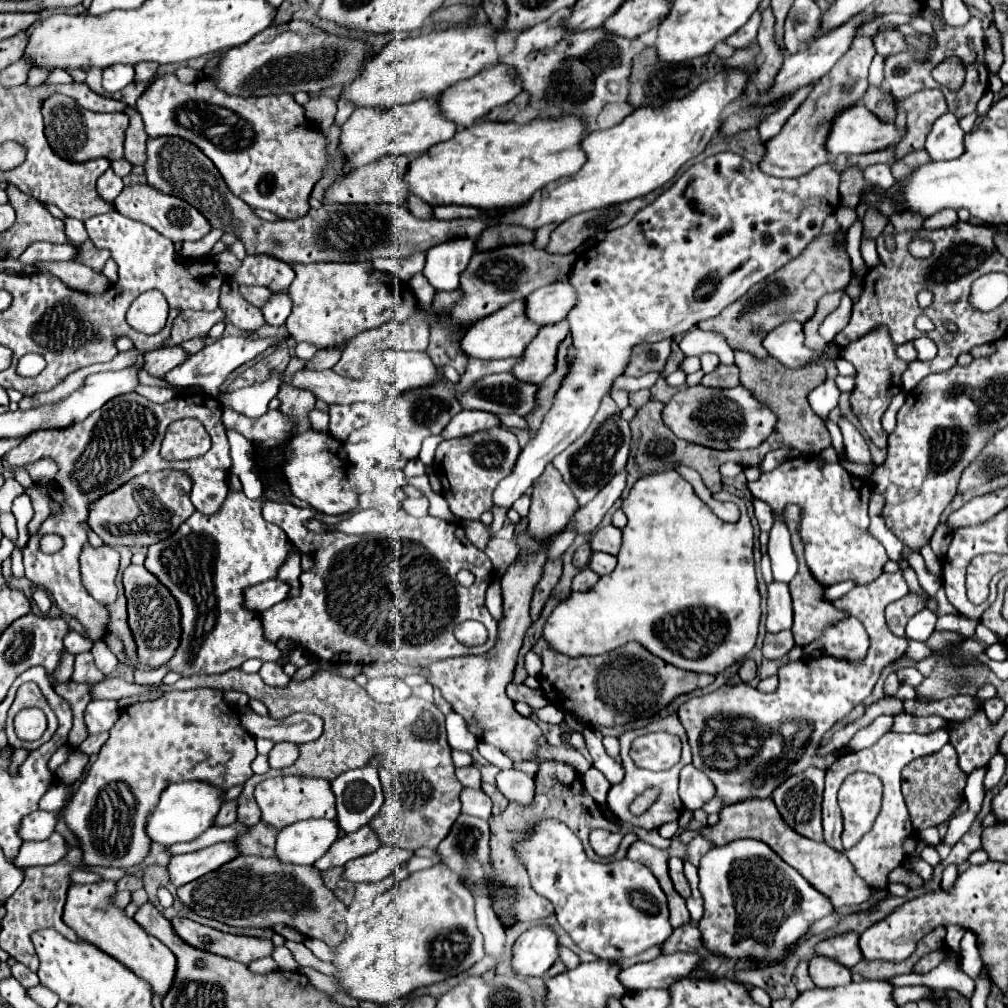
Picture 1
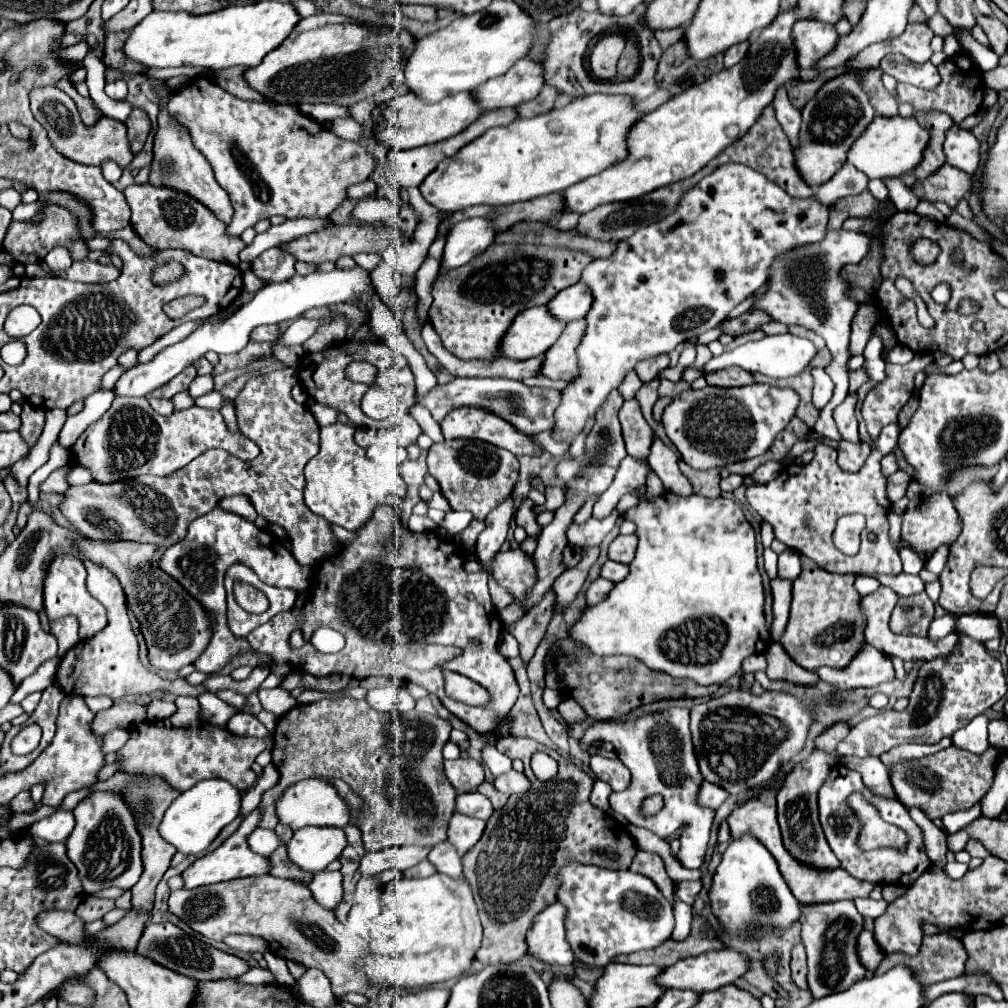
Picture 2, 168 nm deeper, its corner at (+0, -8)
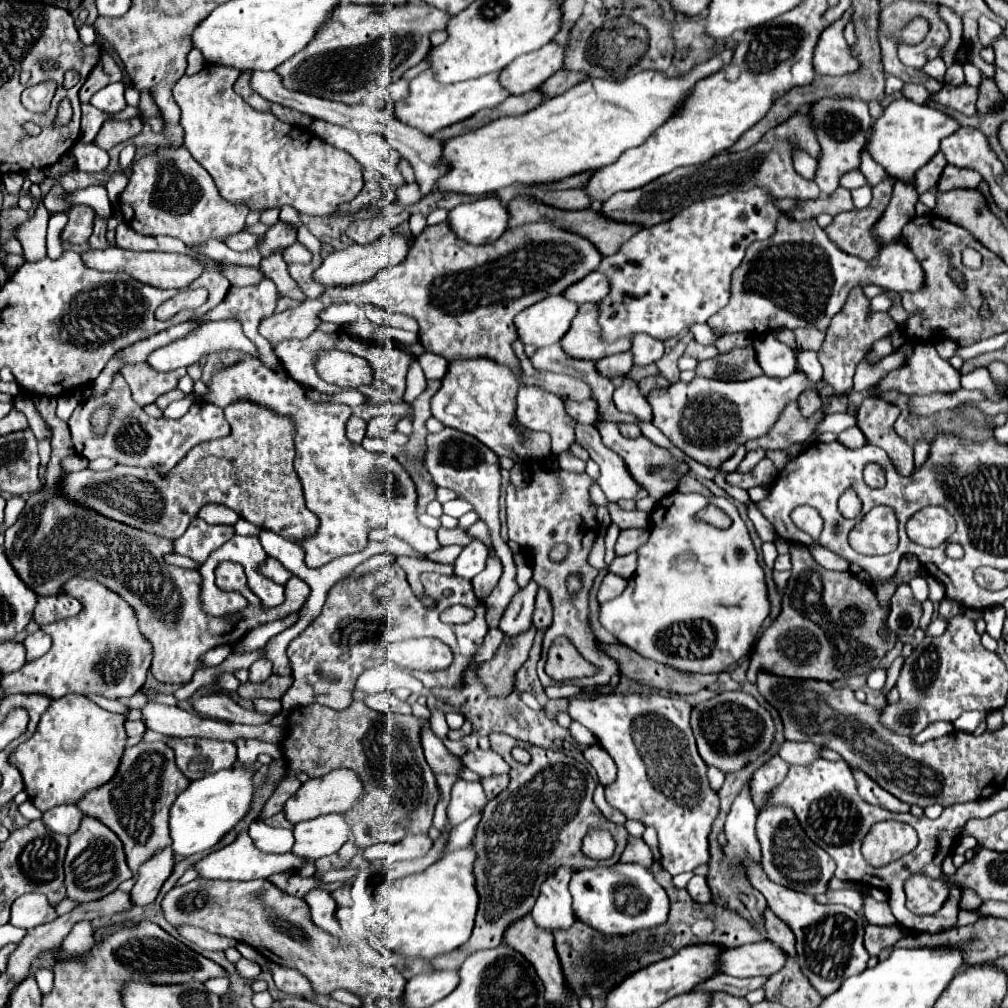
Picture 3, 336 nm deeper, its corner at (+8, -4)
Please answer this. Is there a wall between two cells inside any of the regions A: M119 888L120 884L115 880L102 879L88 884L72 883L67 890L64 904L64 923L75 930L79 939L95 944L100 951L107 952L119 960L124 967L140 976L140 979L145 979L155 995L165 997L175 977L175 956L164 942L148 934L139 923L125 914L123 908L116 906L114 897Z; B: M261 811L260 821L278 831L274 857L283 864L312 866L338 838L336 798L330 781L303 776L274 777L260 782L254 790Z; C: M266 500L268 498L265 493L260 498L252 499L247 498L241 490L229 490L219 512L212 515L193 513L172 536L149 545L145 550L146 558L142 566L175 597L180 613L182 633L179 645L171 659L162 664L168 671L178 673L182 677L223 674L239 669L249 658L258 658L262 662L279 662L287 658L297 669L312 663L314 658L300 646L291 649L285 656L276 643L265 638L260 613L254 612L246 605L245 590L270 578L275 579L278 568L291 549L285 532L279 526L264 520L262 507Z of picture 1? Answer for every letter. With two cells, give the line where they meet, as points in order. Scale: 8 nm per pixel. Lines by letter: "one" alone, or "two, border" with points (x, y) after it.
A: one
B: two, border (335, 820), (327, 818), (300, 819), (282, 827), (278, 831)
C: one

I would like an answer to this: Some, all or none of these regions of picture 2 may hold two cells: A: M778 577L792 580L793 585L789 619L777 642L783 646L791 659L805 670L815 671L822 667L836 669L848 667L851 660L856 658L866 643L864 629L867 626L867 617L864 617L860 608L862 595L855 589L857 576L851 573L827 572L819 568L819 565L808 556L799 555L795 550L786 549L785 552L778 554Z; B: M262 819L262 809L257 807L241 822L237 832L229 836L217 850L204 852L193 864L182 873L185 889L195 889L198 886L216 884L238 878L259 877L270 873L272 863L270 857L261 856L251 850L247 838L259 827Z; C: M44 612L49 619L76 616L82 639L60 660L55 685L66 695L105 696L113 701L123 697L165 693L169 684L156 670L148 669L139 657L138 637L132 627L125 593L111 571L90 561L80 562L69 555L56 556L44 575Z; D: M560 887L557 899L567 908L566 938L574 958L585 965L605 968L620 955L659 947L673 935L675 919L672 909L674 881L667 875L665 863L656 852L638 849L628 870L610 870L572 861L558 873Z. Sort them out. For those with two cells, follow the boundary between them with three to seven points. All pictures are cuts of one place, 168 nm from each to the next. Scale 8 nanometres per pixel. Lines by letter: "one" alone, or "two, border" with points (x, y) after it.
A: two, border (800, 555), (800, 571), (794, 580)
B: one
C: two, border (84, 563), (86, 589), (105, 607), (107, 620), (106, 624), (98, 631), (82, 639)
D: two, border (628, 869), (646, 875), (662, 895), (671, 901)

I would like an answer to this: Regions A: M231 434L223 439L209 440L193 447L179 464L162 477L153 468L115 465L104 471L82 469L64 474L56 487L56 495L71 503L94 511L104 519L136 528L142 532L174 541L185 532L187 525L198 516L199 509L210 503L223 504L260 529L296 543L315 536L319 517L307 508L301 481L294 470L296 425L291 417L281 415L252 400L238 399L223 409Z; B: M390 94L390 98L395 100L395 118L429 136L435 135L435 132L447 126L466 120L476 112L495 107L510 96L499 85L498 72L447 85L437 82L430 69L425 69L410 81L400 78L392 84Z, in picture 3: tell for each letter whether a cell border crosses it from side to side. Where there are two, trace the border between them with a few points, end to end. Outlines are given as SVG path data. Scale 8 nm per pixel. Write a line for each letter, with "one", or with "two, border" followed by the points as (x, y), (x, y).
A: one
B: two, border (409, 81), (407, 94), (395, 101)

